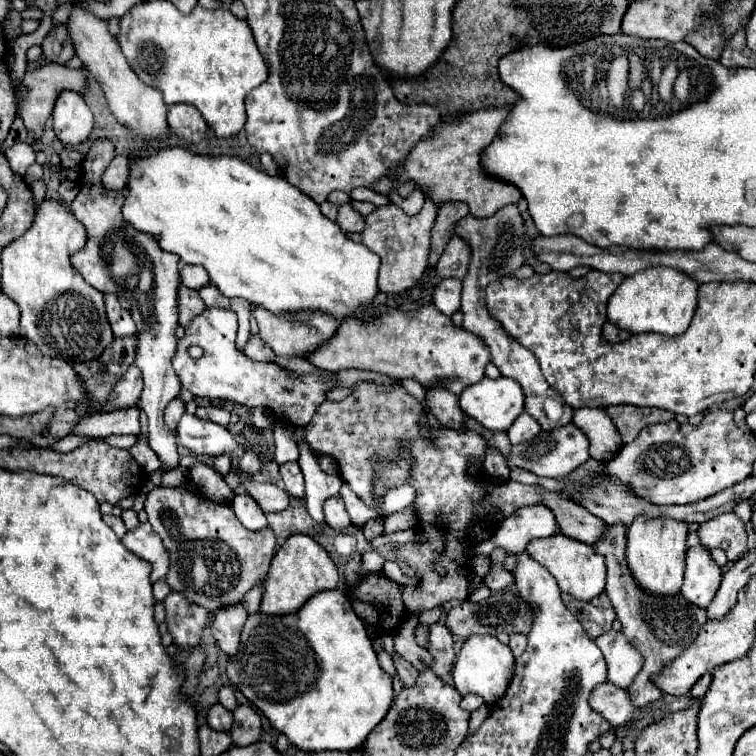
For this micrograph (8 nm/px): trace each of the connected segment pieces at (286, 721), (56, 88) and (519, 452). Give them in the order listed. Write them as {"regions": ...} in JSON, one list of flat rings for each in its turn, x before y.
{"regions":[[[339,590,315,594,297,614,265,616,257,612,249,616,241,634,239,654,227,664,227,676,269,718,271,726,303,752,357,750,385,718,393,702,391,676,379,666,365,624,351,608,349,596]],[[45,64,33,72,27,70,25,76,19,80,19,84,15,84,11,78,11,86,15,88,15,104,19,108,19,116,23,118,25,126,35,134,35,144,39,144,39,140,41,140,45,122,53,112,57,94,63,90,75,90,79,94,85,92,85,80,83,80,81,70,71,70,71,68,65,68,61,64]],[[573,422,567,426,555,426,551,432,541,430,537,434,535,440,531,440,529,444,519,444,513,446,513,454,511,458,507,458,509,466,521,466,537,476,545,476,545,478,565,478,567,474,571,474,577,466,585,464,591,458,589,454,589,438,583,434,583,430,579,426,575,426]]]}

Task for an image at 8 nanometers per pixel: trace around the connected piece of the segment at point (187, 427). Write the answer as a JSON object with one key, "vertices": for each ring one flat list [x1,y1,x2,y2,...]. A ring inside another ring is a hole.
{"vertices":[[183,414,177,426,179,444,197,456,219,456,237,450,233,434,215,422,205,422,193,414]]}

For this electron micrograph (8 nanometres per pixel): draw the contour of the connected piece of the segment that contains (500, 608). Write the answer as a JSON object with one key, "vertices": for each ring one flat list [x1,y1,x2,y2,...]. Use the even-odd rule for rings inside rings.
{"vertices":[[503,590,503,592,493,592,481,604,475,604,471,600,465,600,463,604,453,606,447,612,445,626,451,630,451,634,455,638,467,640,467,638,471,638,475,634,489,634,489,636,497,636,499,632,507,632,507,634,513,634,513,632,527,634,529,632,529,626,531,626,531,620,529,618,531,618,529,606,517,594,513,594,509,590]]}

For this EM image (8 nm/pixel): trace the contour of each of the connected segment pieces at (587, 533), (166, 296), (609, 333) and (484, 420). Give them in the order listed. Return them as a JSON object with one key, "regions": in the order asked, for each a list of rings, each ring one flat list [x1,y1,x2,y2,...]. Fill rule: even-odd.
{"regions":[[[549,492,543,494,543,500,545,500,545,506,553,510,557,524,565,536,585,544,593,544,605,538,605,532,609,526,601,522,601,518,589,514,589,510,585,510,583,506,577,506,573,500,565,500]],[[97,138,91,142,91,148,79,168,83,180,79,186,79,194,71,202,69,210,87,228,87,244,77,256,71,256,71,262,83,274,87,284,91,284,93,288,105,294,115,294,117,298,125,298,131,306,131,316,137,324,137,340,139,340,135,366,141,368,145,380,139,408,149,418,149,446,163,462,161,468,171,470,177,468,179,452,177,452,175,432,163,426,163,410,181,390,179,378,171,368,171,358,177,346,177,338,173,332,177,326,179,258,177,254,161,250,151,234,133,230,133,226,129,226,123,220,121,206,125,198,125,188,113,192,101,186,101,174,105,172,105,166,109,166,113,158,115,158,115,144,107,138],[143,266,149,266,149,274,151,274,149,282,131,282,131,278,139,274]],[[605,322,605,326,603,326,603,340,611,342,611,344,615,344,615,342,623,342,623,340,627,340,629,336,631,336,629,332,625,332,625,330,613,326,611,322]],[[485,378,467,386,461,396,461,410,473,416,491,432,507,432,515,418,525,410,525,394,511,378]]]}

